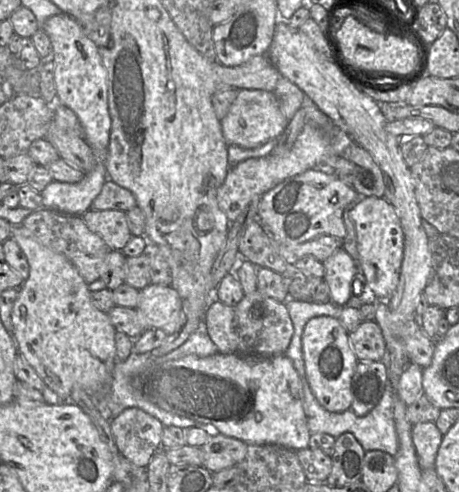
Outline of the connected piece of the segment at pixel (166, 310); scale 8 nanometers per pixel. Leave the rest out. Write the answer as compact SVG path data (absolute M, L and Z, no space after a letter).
M149 284L140 291L136 308L146 329L158 328L170 335L180 331L186 322L182 300L171 285Z

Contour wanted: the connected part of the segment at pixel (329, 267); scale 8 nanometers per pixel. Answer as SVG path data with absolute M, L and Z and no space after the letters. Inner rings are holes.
M339 249L323 262L326 269L323 279L329 285L332 302L345 306L353 296L351 284L359 270L357 263L345 249Z

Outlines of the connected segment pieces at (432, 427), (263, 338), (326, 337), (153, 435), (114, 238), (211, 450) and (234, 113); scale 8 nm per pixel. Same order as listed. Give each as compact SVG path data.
M435 422L413 425L412 440L416 448L419 464L423 469L435 468L438 449L443 439Z
M258 290L246 294L236 305L213 302L204 314L203 322L209 337L221 353L262 357L283 355L294 333L294 326L285 303Z
M331 316L311 318L302 335L302 352L307 379L318 402L330 412L344 412L352 405L352 378L358 359L352 349L349 332Z
M126 408L110 421L112 435L119 452L136 466L147 467L153 455L162 447L164 425L139 408Z
M89 209L82 215L88 228L98 234L111 250L121 251L133 236L127 223L127 214L120 210Z
M221 433L211 435L202 446L204 464L211 472L238 465L246 456L248 444L240 439Z
M240 89L228 114L221 120L222 132L228 145L257 148L280 136L288 125L273 92L258 89Z

